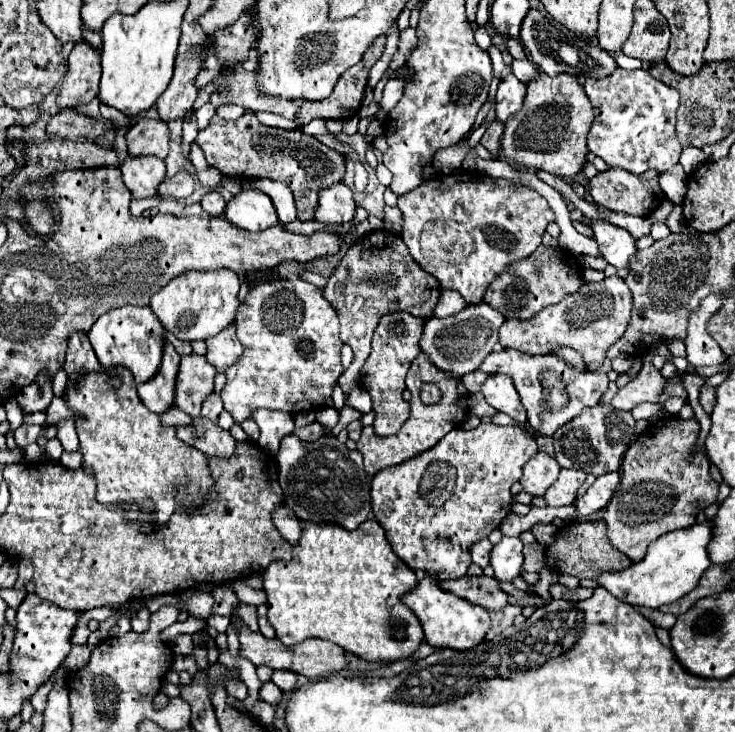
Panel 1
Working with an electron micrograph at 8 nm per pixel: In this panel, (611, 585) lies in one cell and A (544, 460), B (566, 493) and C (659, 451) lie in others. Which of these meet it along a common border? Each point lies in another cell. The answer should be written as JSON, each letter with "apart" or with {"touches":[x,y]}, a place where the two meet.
{"A":"apart","B":"apart","C":{"touches":[661,536]}}

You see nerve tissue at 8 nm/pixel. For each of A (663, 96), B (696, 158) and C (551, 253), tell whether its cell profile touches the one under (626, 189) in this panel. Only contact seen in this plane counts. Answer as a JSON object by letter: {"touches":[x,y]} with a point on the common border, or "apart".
{"A":{"touches":[633,172]},"B":"apart","C":"apart"}

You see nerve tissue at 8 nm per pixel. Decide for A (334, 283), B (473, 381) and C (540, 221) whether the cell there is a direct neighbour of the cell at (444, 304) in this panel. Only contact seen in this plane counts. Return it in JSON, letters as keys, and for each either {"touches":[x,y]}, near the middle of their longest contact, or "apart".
{"A":{"touches":[437,302]},"B":"apart","C":{"touches":[458,292]}}

